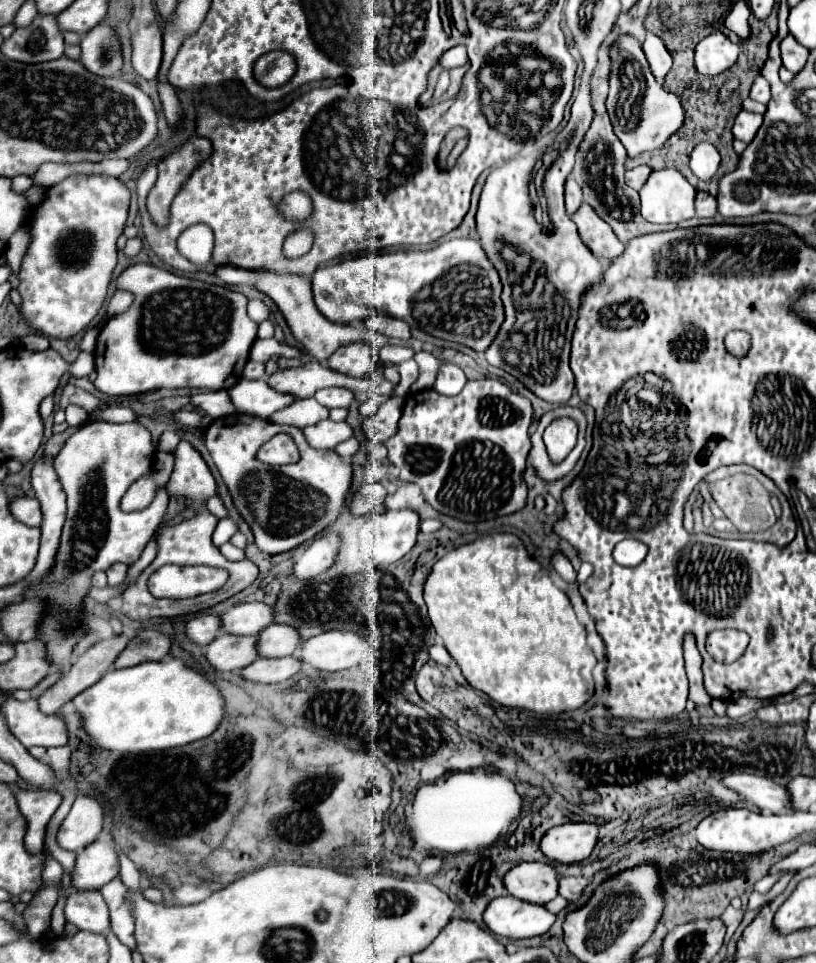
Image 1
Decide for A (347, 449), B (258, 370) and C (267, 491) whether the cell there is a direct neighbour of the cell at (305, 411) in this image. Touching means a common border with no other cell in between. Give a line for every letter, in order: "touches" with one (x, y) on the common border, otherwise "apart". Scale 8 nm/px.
A: apart
B: apart
C: touches (284, 424)

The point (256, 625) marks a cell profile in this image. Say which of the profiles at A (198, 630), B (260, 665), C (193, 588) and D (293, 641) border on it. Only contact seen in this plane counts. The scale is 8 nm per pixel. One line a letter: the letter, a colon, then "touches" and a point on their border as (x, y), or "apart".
A: touches (221, 624)
B: apart
C: apart
D: touches (265, 628)

